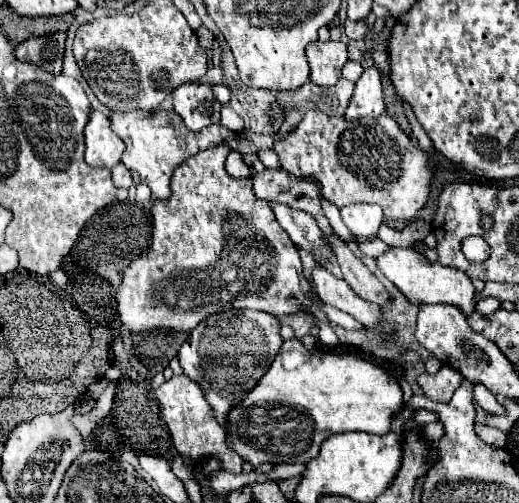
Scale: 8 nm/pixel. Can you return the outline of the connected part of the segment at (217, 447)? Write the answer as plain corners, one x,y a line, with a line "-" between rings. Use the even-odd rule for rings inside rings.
186,374
172,376
156,390
156,398
162,406
164,420
172,434
174,446
180,454
188,454
194,462
200,462
202,458
208,458
208,456
218,456
224,464
224,470
234,472
234,474
242,472
242,458
226,446
224,428
216,422
212,406
208,406
202,394
202,388
194,380
190,380

